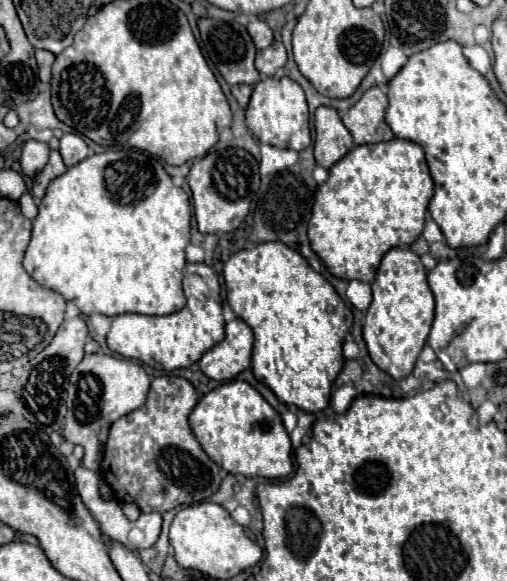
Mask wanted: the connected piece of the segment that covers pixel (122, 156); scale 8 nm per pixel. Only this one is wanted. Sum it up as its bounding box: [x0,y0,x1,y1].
[23,149,189,315]

